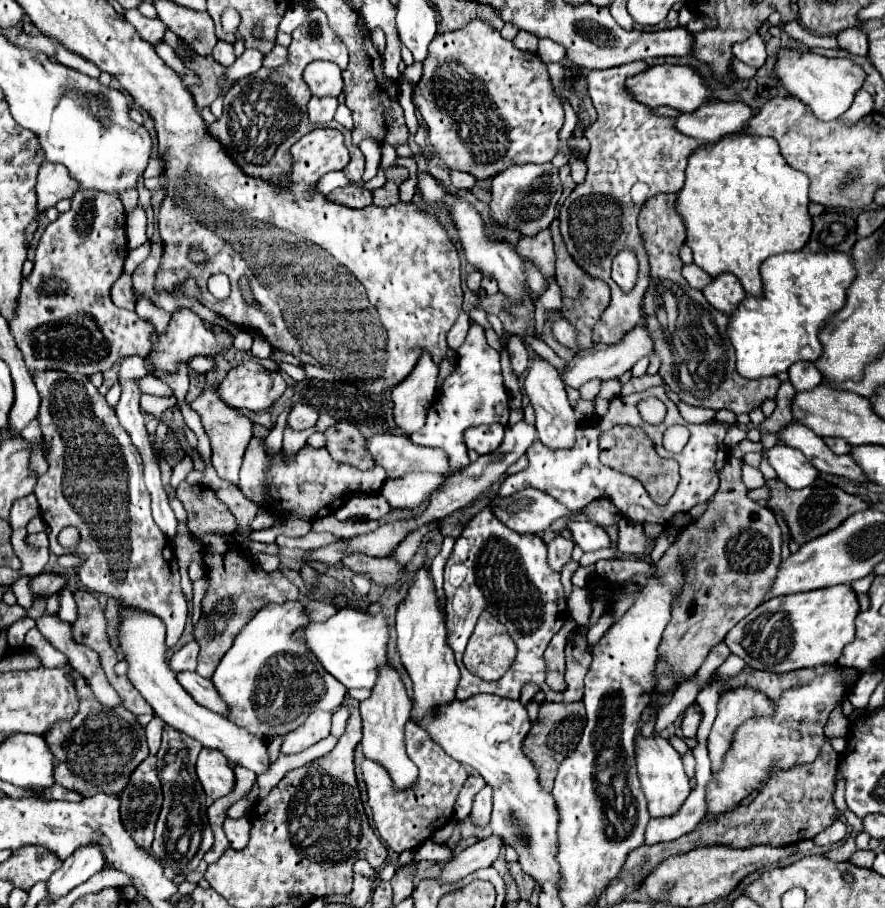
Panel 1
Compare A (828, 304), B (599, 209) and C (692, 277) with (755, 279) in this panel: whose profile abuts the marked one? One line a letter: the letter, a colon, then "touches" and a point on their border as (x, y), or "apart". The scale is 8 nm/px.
A: touches (761, 274)
B: touches (686, 167)
C: touches (703, 270)

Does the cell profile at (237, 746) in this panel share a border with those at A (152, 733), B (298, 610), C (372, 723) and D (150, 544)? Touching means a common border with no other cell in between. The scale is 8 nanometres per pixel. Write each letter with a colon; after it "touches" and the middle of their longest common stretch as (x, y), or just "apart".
A: touches (161, 718)
B: touches (247, 730)
C: apart
D: touches (157, 617)

